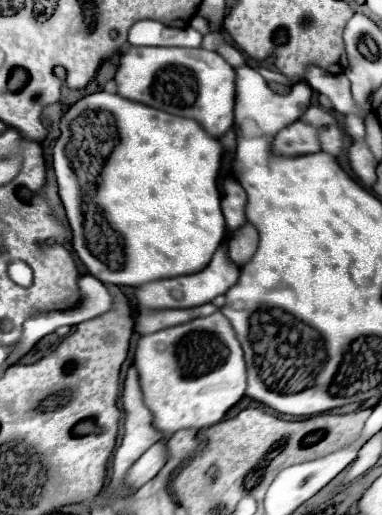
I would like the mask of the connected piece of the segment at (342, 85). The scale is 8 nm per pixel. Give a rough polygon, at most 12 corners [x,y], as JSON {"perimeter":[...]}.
{"perimeter":[[310,67],[306,83],[335,111],[356,111],[346,75]]}

